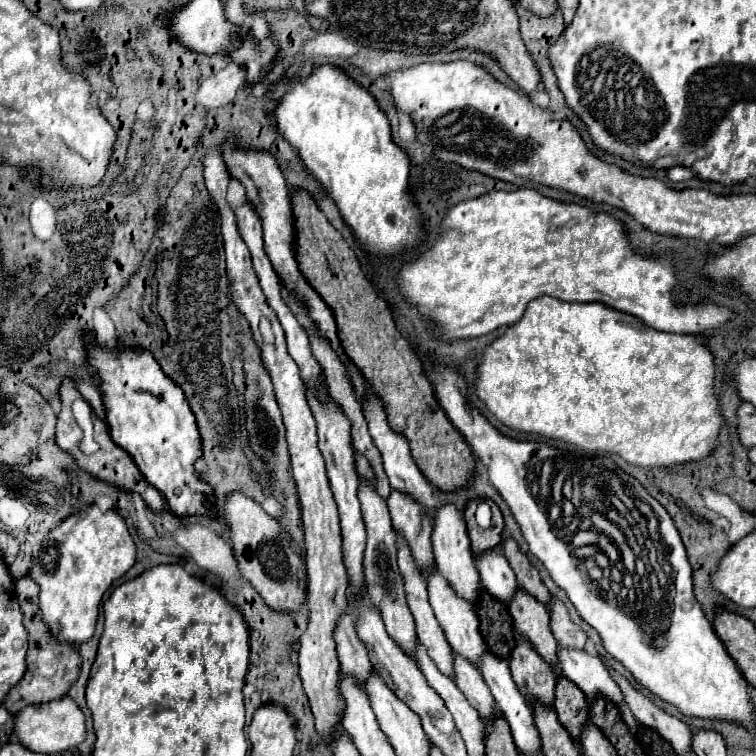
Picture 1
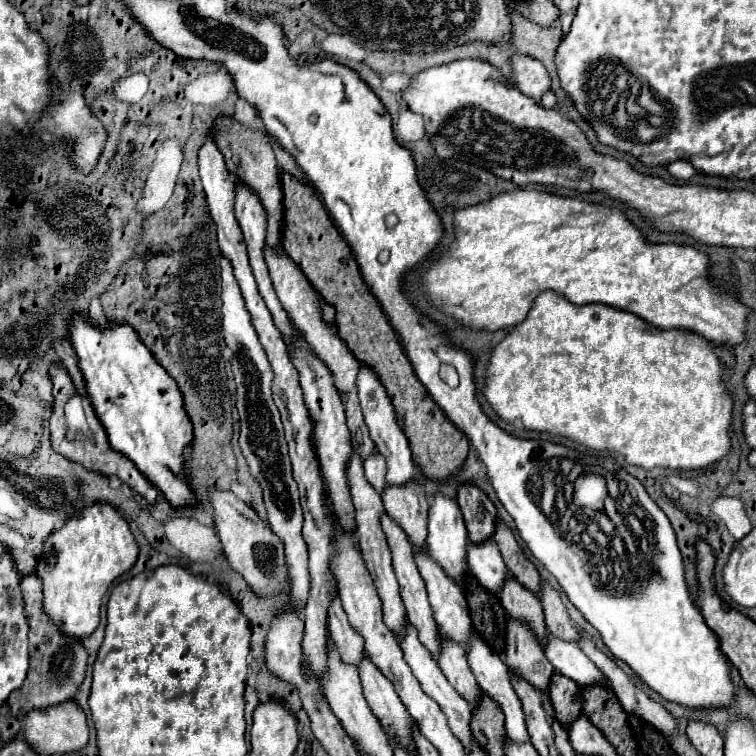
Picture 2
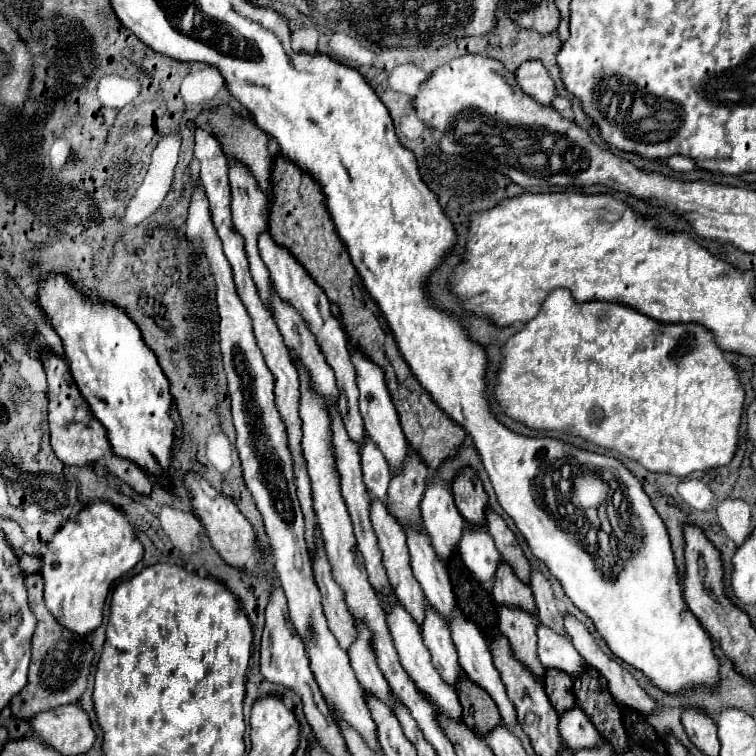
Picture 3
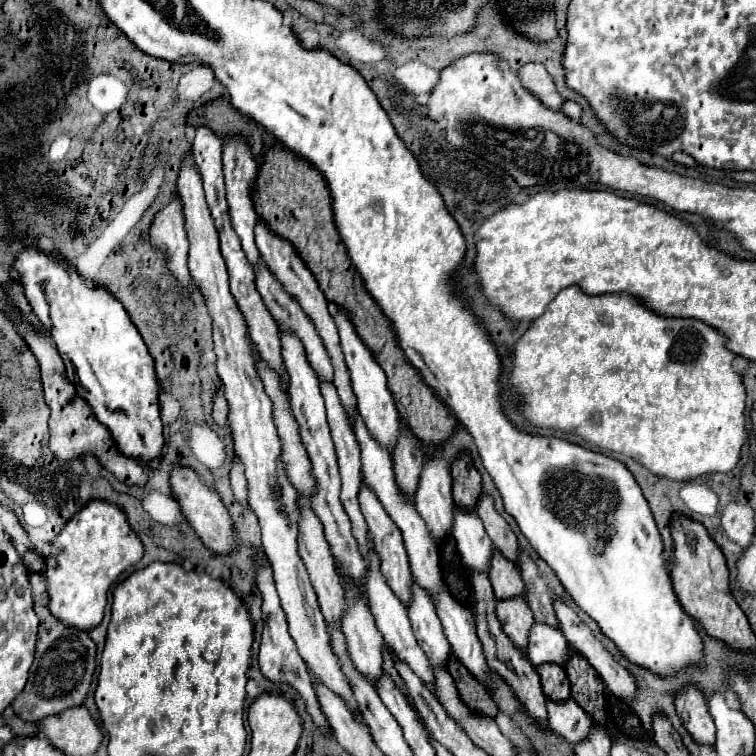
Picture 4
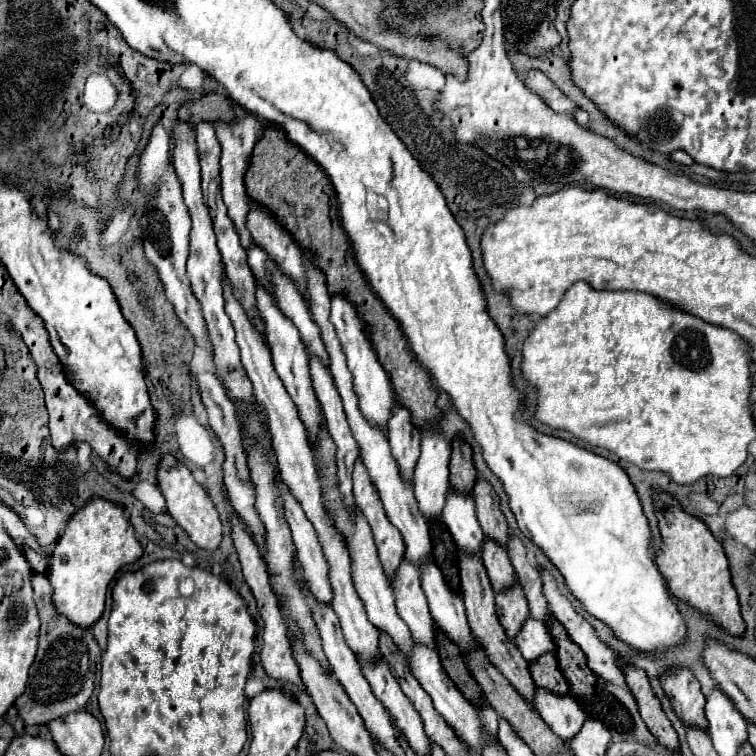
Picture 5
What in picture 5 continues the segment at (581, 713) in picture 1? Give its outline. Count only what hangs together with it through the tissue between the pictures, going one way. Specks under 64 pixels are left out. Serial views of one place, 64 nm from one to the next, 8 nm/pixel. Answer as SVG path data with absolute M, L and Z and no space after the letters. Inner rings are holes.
M550 652L546 656L540 656L538 660L530 662L530 672L532 672L532 680L538 688L546 688L556 696L564 696L570 690L568 680L562 676L562 672L558 668L558 660Z

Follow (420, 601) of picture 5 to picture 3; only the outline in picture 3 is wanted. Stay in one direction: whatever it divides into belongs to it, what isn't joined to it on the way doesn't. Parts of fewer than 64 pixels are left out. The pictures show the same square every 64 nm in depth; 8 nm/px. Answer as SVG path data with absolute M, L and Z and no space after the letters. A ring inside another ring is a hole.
M428 604L428 608L424 608L424 620L418 626L420 626L420 634L422 634L422 640L424 640L424 646L430 650L434 668L440 672L440 676L450 686L454 686L454 682L456 682L458 674L462 672L462 668L458 664L458 656L456 656L454 642L450 638L448 624Z

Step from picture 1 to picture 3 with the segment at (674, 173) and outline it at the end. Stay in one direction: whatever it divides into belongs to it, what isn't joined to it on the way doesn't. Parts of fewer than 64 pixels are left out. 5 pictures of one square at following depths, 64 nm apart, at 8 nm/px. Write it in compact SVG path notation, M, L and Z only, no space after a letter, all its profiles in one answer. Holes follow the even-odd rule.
M672 156L672 158L668 158L668 166L674 168L674 170L690 172L690 170L694 170L696 162L692 158L686 158L686 156Z

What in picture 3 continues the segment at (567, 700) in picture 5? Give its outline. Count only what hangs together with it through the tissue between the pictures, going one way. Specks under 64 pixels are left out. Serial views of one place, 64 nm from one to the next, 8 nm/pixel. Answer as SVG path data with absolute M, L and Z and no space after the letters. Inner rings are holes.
M578 706L570 708L566 714L558 714L558 728L564 744L568 744L570 750L594 748L602 740L598 730L590 724L588 716L584 716Z

